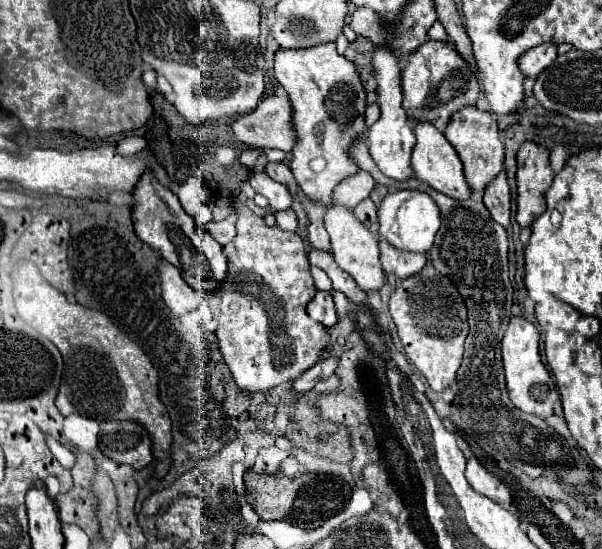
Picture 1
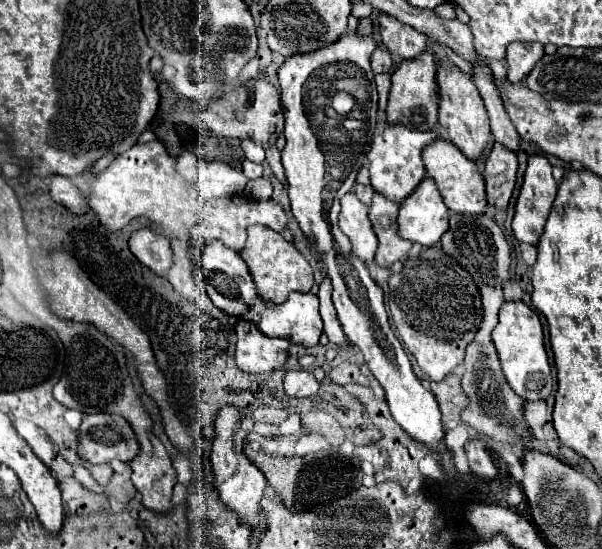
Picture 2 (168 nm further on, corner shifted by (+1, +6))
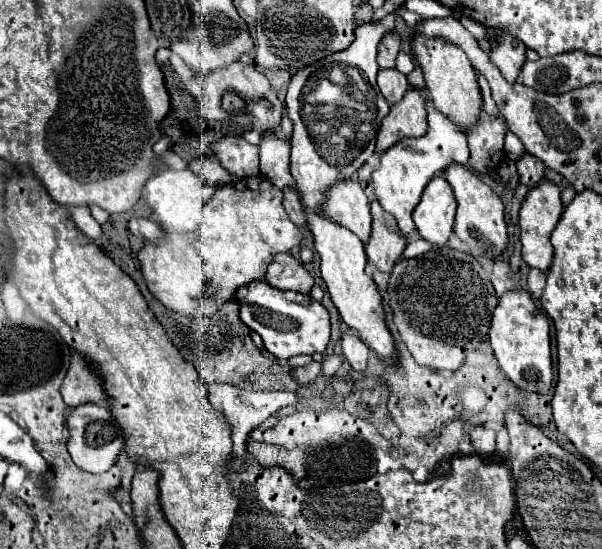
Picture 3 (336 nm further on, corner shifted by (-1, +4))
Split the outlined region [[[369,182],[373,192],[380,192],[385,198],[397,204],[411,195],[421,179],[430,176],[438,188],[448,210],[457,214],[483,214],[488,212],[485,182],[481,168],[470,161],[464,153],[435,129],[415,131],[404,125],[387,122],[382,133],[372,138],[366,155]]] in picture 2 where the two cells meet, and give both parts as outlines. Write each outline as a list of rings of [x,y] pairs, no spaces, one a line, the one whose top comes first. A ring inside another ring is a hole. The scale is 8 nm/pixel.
[[[387,122],[382,133],[372,138],[370,150],[366,155],[366,164],[369,170],[369,182],[373,192],[380,192],[385,198],[397,204],[403,202],[407,195],[411,195],[421,179],[427,176],[422,150],[441,133],[438,129],[433,131],[415,131],[407,129],[404,125]]]
[[[442,135],[434,139],[422,150],[422,162],[427,176],[430,176],[438,188],[448,210],[457,214],[483,214],[488,212],[485,194],[485,182],[481,168],[470,161],[464,153]]]

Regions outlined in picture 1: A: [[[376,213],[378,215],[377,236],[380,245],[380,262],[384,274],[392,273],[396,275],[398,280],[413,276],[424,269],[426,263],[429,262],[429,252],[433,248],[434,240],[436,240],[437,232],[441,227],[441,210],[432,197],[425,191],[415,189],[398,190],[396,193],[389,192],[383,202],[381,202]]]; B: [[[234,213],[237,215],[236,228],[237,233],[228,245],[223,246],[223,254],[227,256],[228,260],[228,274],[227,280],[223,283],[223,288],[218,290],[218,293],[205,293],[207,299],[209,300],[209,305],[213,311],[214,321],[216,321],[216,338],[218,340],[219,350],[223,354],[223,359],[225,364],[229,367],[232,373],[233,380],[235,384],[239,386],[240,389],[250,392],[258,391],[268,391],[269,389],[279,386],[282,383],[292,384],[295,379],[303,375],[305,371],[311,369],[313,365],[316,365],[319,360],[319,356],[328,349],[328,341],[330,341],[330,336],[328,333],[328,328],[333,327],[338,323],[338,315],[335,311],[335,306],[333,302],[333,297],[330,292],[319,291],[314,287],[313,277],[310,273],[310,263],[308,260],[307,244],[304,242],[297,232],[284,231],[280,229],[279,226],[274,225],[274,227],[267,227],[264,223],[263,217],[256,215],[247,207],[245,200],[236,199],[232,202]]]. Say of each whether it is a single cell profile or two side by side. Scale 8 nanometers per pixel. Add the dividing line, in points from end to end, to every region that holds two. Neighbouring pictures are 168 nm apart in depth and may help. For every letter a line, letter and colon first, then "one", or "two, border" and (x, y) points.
A: two, border (378, 236), (381, 235), (397, 248), (423, 252), (427, 255)
B: two, border (318, 292), (306, 303), (304, 310), (311, 319), (327, 328)

